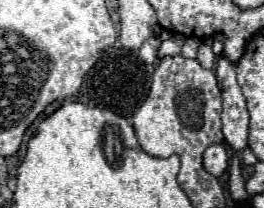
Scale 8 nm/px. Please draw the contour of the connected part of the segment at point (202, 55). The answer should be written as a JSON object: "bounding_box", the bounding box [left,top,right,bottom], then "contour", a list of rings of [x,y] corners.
{"bounding_box":[198,45,216,69],"contour":[[[202,45],[202,47],[198,49],[198,61],[200,61],[202,67],[212,69],[212,65],[214,65],[214,61],[216,61],[216,55],[214,55],[214,51],[212,51],[210,45]]]}

